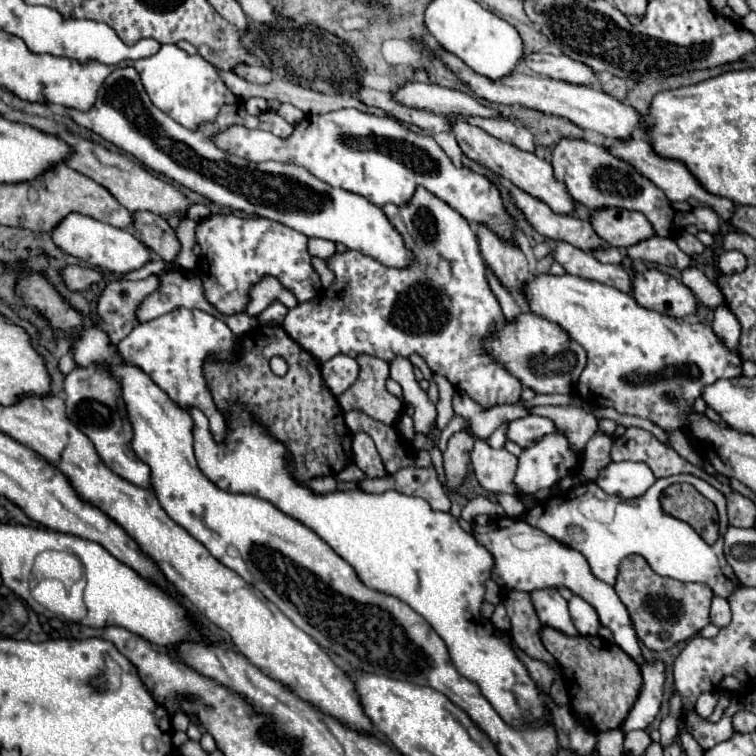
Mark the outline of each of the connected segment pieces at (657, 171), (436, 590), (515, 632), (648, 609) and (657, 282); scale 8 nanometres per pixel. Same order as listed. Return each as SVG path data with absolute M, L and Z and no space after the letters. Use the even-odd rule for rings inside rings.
M636 128L632 134L632 142L622 142L622 146L616 148L608 148L612 154L616 154L616 158L622 158L626 162L632 162L632 166L636 166L636 170L640 170L640 174L644 174L648 180L652 180L656 186L660 186L664 190L664 194L672 200L672 202L688 202L690 206L708 206L712 210L716 210L724 222L730 222L734 216L734 208L736 204L728 198L722 196L714 196L708 190L704 190L704 186L692 176L692 172L686 168L684 162L680 160L672 160L672 158L662 158L654 152L650 137L642 132L640 128Z
M192 408L190 414L194 418L198 466L216 486L226 492L252 494L272 502L286 516L316 532L358 572L366 586L392 594L412 606L444 640L456 670L478 684L480 692L502 718L508 718L508 722L524 722L524 718L540 714L540 706L548 706L552 710L552 722L556 722L558 744L572 746L576 754L596 754L596 734L584 722L576 722L568 706L552 706L552 698L544 698L532 686L532 678L528 678L528 672L510 646L510 636L498 632L490 620L482 620L480 606L484 600L484 582L492 570L492 556L472 534L460 528L452 514L434 512L424 498L394 490L384 494L366 494L362 490L332 492L326 496L312 494L294 478L288 478L288 470L284 470L284 446L272 442L256 426L244 426L236 410L232 410L226 422L228 438L222 444L214 442L208 418L200 410Z
M508 592L504 598L504 606L512 624L510 636L514 644L524 650L530 658L536 658L540 662L546 662L548 666L556 666L556 660L548 650L544 650L540 642L540 620L536 618L534 606L530 602L530 594L524 592Z
M644 558L620 562L614 590L628 608L638 638L650 650L668 650L710 624L712 590L704 584L684 584L674 578L664 578L656 574Z
M656 268L636 274L632 282L632 296L640 306L674 318L686 318L698 310L692 290Z

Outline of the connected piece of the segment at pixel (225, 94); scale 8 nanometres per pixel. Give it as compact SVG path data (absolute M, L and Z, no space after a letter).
M164 44L156 54L142 60L130 60L126 64L140 72L142 86L152 104L188 130L196 130L204 122L214 122L224 104L238 102L238 98L222 82L216 66L206 62L200 54L190 56L176 44Z

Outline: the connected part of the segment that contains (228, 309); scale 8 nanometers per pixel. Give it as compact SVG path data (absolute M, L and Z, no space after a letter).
M210 216L196 228L198 244L202 248L198 260L198 274L204 284L204 298L224 316L246 312L250 302L250 288L264 276L274 276L296 300L308 302L320 292L320 278L310 264L306 236L268 218L236 218Z

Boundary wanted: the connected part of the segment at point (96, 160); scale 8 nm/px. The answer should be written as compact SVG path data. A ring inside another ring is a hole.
M60 134L60 138L64 138L64 142L68 142L74 148L72 158L68 158L68 166L88 178L92 178L94 182L102 184L124 208L128 208L130 212L138 212L138 210L148 210L160 216L172 216L172 214L182 214L186 216L188 208L190 208L190 200L172 184L160 180L158 176L154 176L150 170L146 170L144 166L132 162L130 158L110 152L100 144L88 142L88 140L80 140L74 138L70 134Z

